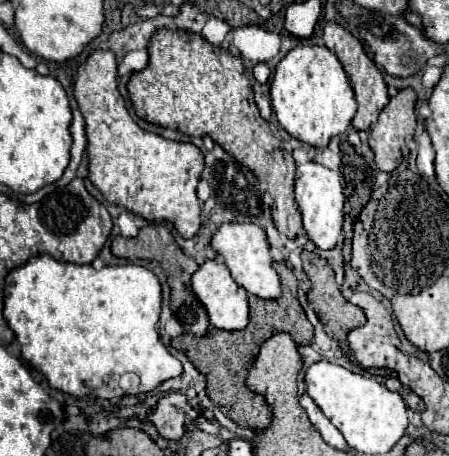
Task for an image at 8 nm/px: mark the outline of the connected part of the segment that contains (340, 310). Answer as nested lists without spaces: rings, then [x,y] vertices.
[[[302,251],[302,267],[304,267],[304,273],[306,273],[308,279],[310,279],[310,285],[312,285],[310,291],[308,291],[308,303],[310,303],[310,307],[312,307],[312,309],[316,311],[316,315],[320,317],[320,321],[322,321],[322,325],[324,325],[324,331],[326,331],[328,335],[332,335],[334,339],[338,339],[338,343],[342,343],[342,351],[344,351],[344,353],[346,353],[346,351],[350,353],[346,335],[348,335],[350,329],[360,327],[362,323],[366,323],[366,317],[364,317],[362,309],[356,307],[356,305],[352,305],[352,303],[348,303],[348,301],[342,297],[342,293],[340,293],[340,289],[338,289],[338,285],[336,285],[336,281],[334,281],[334,271],[332,271],[332,267],[326,263],[326,259],[318,257],[316,253]]]

